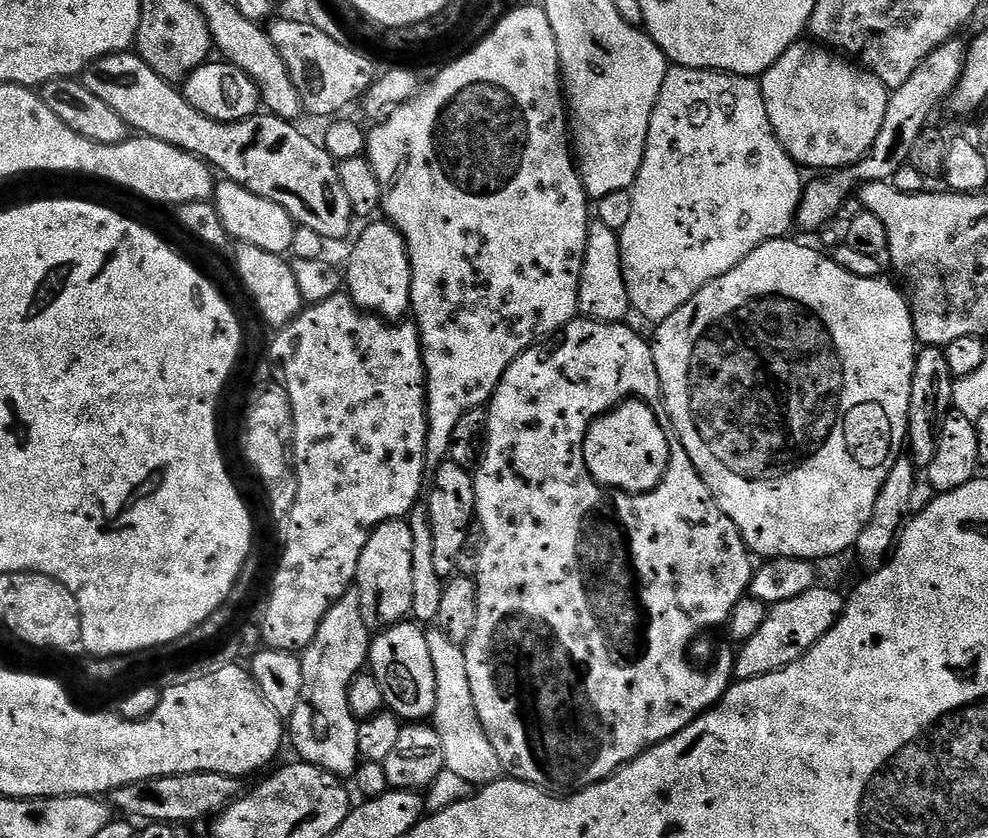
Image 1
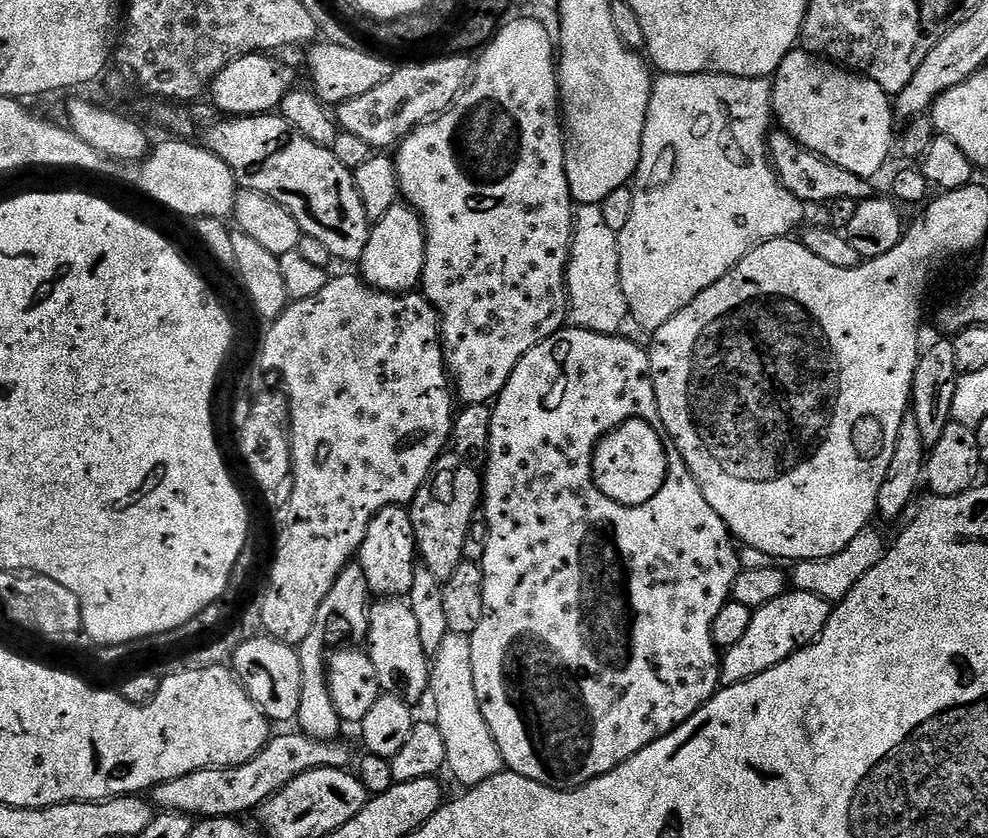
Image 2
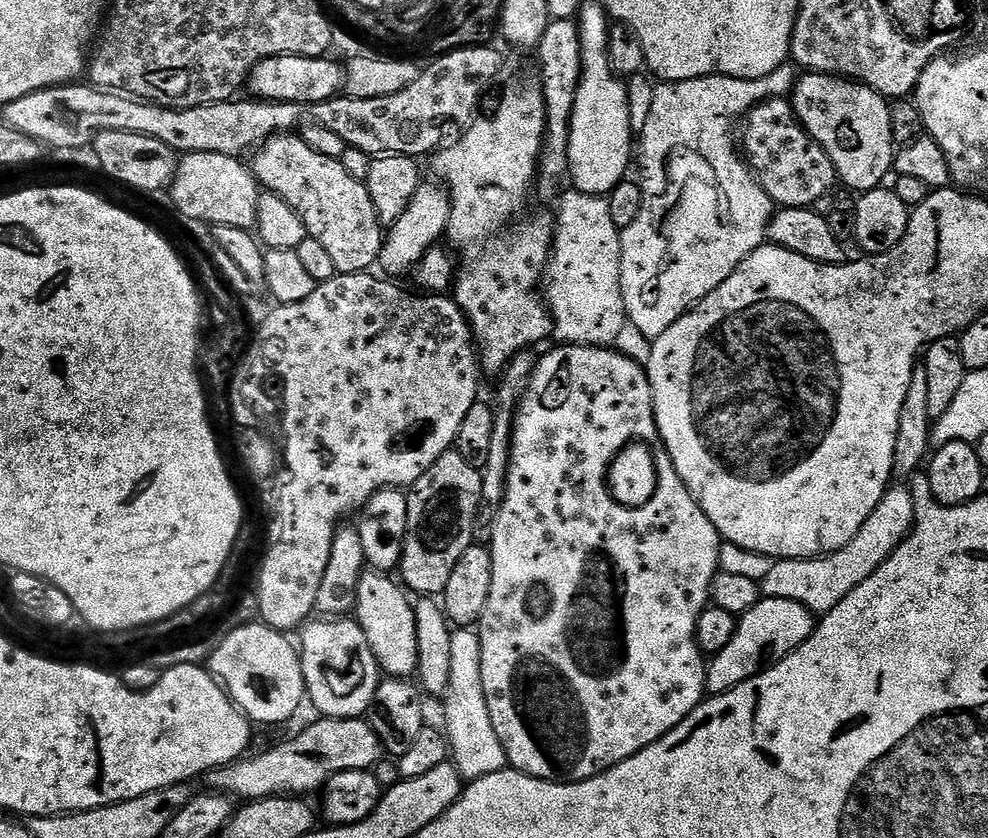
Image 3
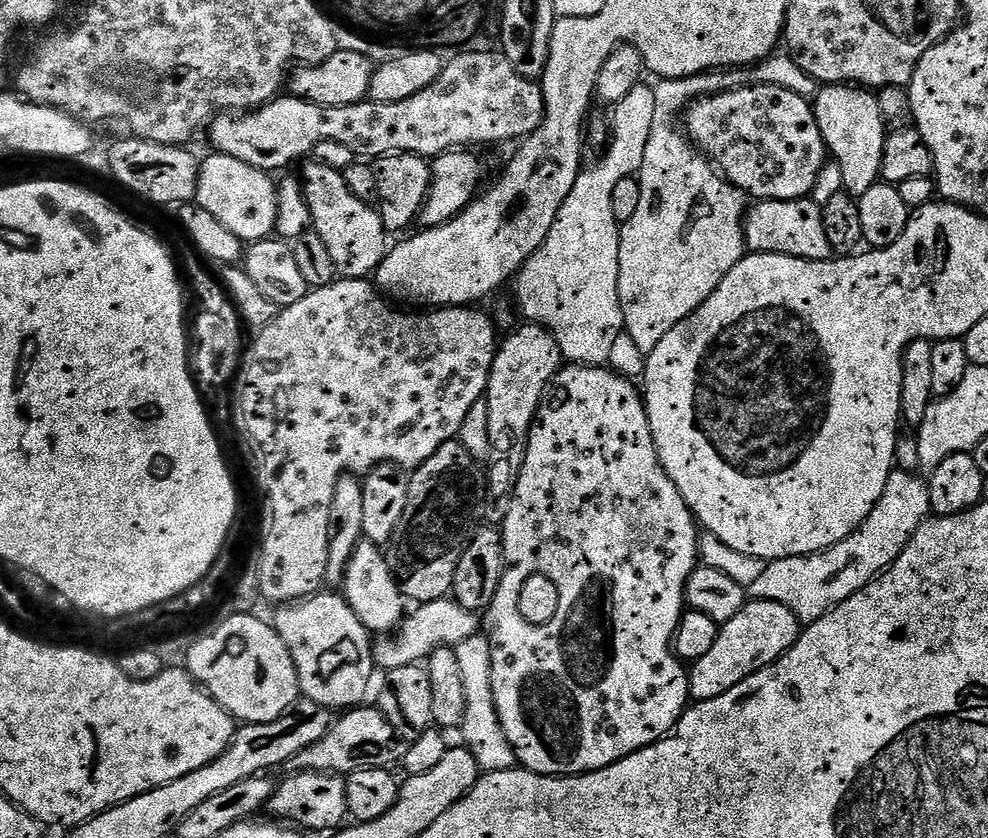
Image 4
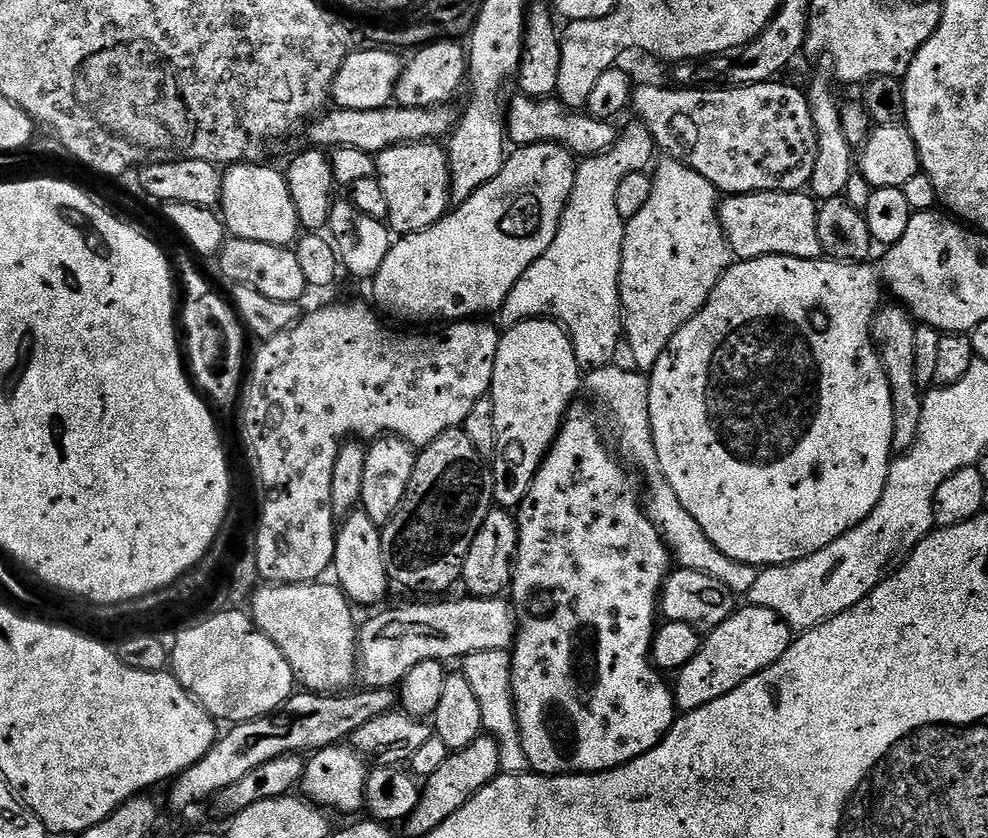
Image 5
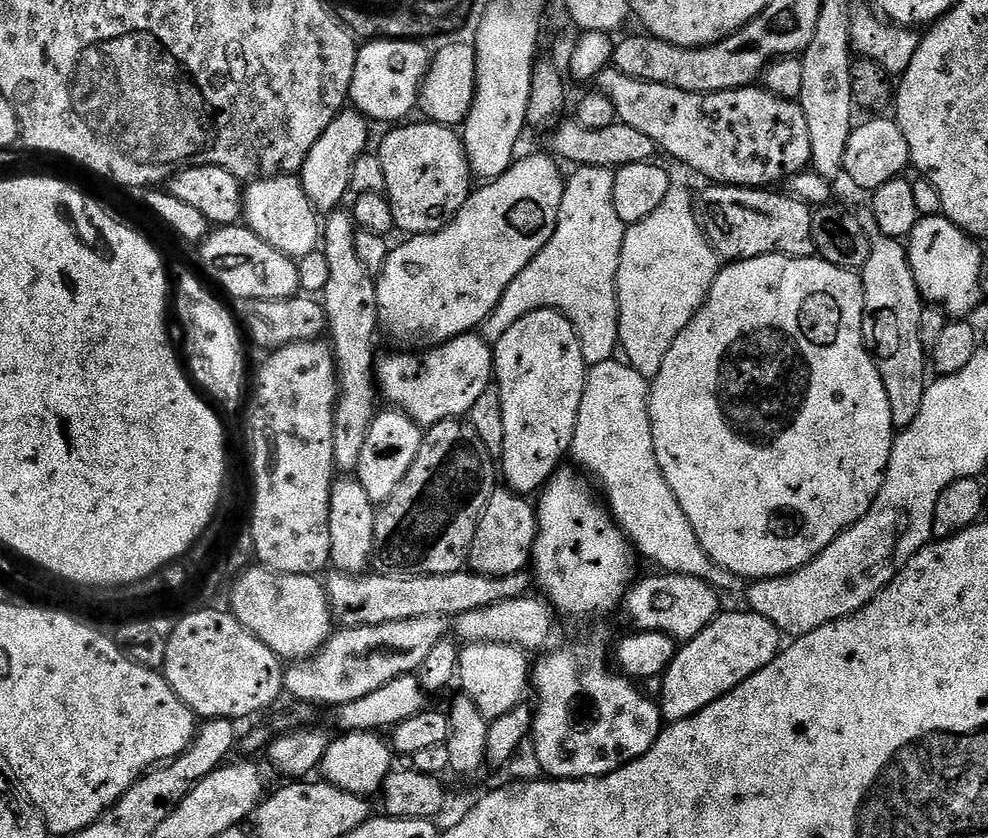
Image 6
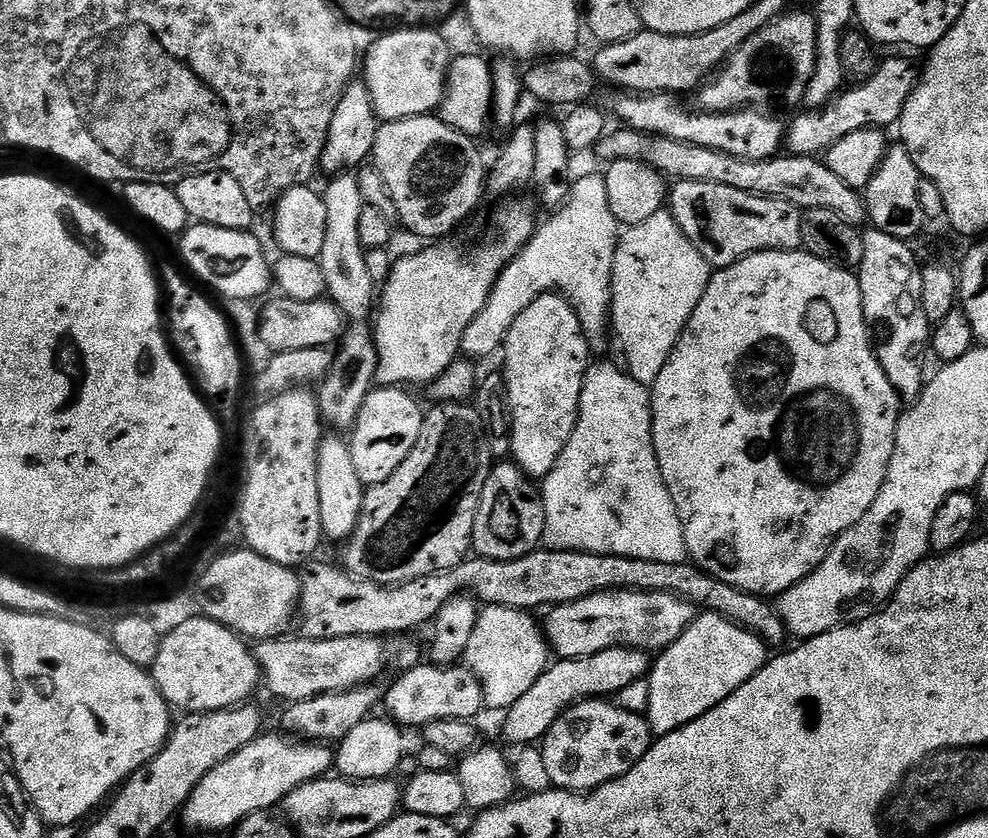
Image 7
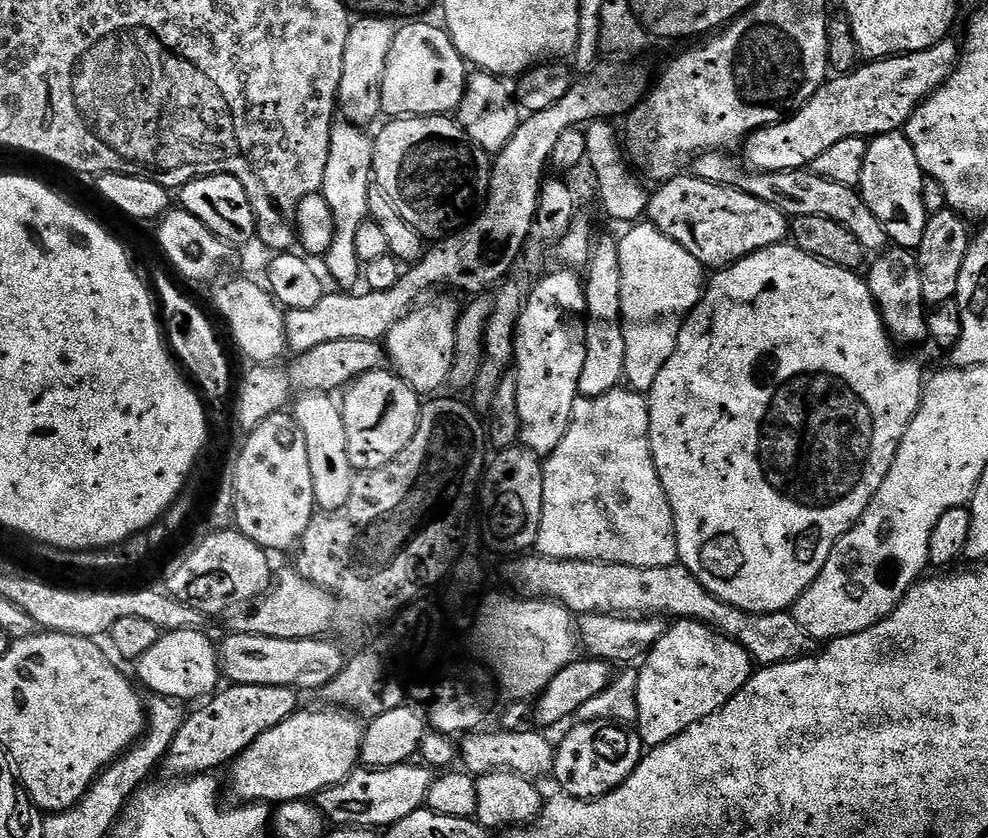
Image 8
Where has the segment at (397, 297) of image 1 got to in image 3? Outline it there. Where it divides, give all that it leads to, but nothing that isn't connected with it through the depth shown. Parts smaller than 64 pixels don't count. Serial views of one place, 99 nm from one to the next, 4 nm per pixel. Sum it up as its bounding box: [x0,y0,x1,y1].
[378,182,452,278]

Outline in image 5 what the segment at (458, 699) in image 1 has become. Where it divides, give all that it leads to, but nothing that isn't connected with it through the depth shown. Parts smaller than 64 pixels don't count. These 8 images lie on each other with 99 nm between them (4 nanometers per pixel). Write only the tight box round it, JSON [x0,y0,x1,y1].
[462,650,530,774]

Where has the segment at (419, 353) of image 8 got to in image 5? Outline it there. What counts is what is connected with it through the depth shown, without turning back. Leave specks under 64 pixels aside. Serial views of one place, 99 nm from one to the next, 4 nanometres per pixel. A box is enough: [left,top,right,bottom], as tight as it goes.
[371,144,577,322]

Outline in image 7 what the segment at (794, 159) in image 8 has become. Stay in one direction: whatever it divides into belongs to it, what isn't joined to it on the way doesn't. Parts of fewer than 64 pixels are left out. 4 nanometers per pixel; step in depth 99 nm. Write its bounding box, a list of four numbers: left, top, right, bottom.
[786,60,918,156]

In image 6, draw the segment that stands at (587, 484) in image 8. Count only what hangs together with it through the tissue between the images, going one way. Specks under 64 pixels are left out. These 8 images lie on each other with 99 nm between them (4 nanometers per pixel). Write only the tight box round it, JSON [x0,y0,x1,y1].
[570,358,745,594]

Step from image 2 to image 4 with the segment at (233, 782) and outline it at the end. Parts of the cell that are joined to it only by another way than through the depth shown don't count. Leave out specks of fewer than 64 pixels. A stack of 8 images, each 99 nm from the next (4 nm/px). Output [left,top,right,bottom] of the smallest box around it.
[290,706,402,774]

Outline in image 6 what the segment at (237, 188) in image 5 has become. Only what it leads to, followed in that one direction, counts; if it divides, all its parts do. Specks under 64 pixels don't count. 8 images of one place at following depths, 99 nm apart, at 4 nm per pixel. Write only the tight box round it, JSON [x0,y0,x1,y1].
[243,176,322,258]

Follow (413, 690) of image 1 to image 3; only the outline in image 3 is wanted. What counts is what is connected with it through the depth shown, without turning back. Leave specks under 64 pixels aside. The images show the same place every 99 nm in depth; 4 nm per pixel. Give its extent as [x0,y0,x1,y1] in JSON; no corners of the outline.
[354,570,418,678]

